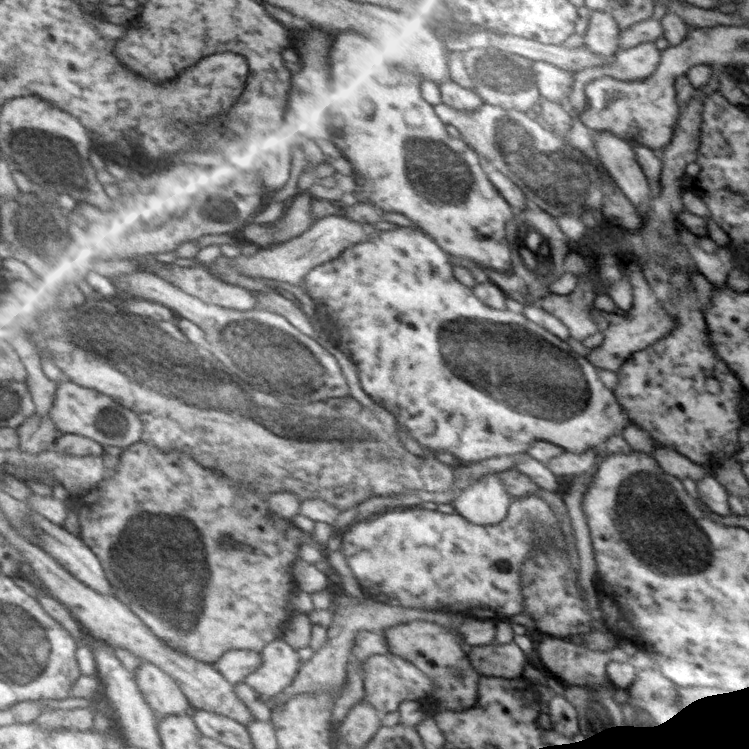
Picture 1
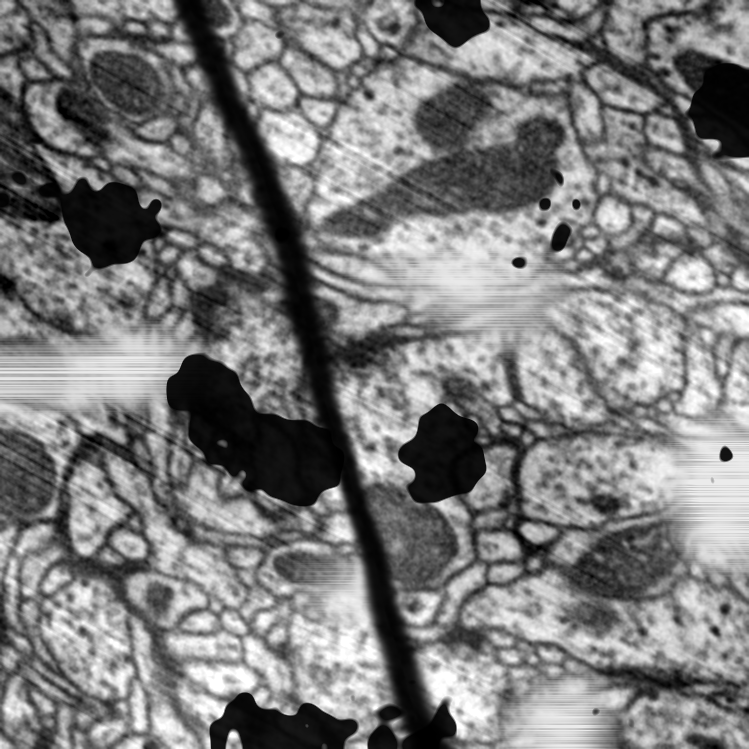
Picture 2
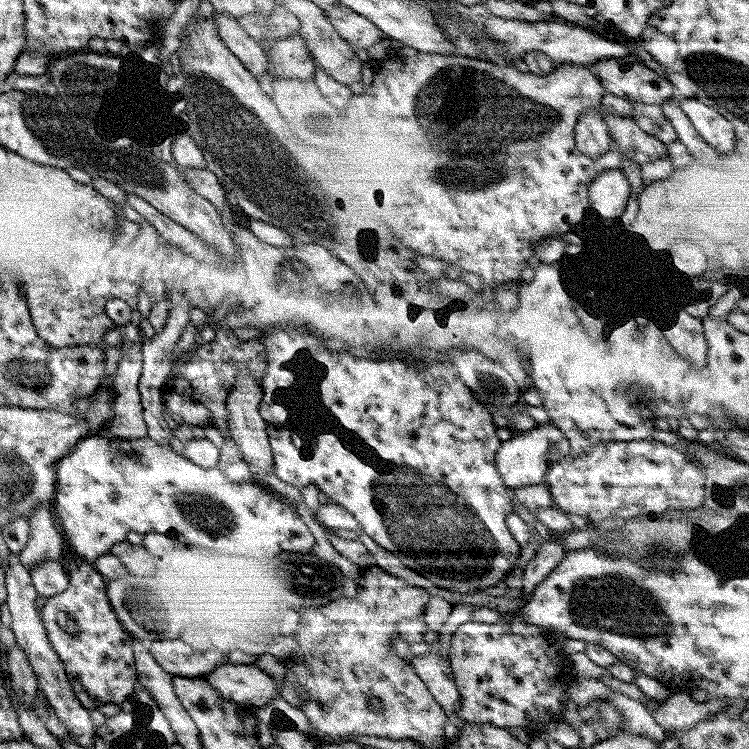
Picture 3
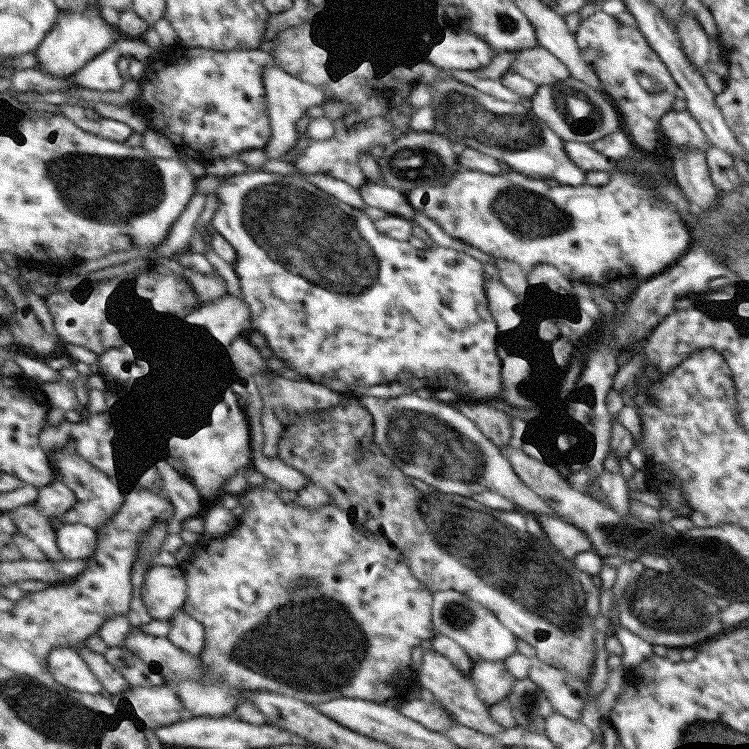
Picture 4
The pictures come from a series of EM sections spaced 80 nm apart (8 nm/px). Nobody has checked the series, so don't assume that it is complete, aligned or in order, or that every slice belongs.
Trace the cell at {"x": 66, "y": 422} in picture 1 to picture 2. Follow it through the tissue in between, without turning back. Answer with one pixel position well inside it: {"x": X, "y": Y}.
{"x": 285, "y": 137}

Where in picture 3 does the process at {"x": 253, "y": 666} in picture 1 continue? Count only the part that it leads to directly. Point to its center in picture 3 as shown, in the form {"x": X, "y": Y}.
{"x": 593, "y": 139}

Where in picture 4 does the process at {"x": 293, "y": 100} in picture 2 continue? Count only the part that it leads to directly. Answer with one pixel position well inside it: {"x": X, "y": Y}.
{"x": 492, "y": 683}

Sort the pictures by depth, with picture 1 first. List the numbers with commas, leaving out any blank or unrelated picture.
1, 4, 3, 2

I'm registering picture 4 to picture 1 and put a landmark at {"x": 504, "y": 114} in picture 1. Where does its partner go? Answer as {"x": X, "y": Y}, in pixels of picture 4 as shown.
{"x": 542, "y": 127}

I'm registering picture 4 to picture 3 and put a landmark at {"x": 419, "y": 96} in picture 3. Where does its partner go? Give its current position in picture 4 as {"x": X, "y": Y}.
{"x": 362, "y": 655}

